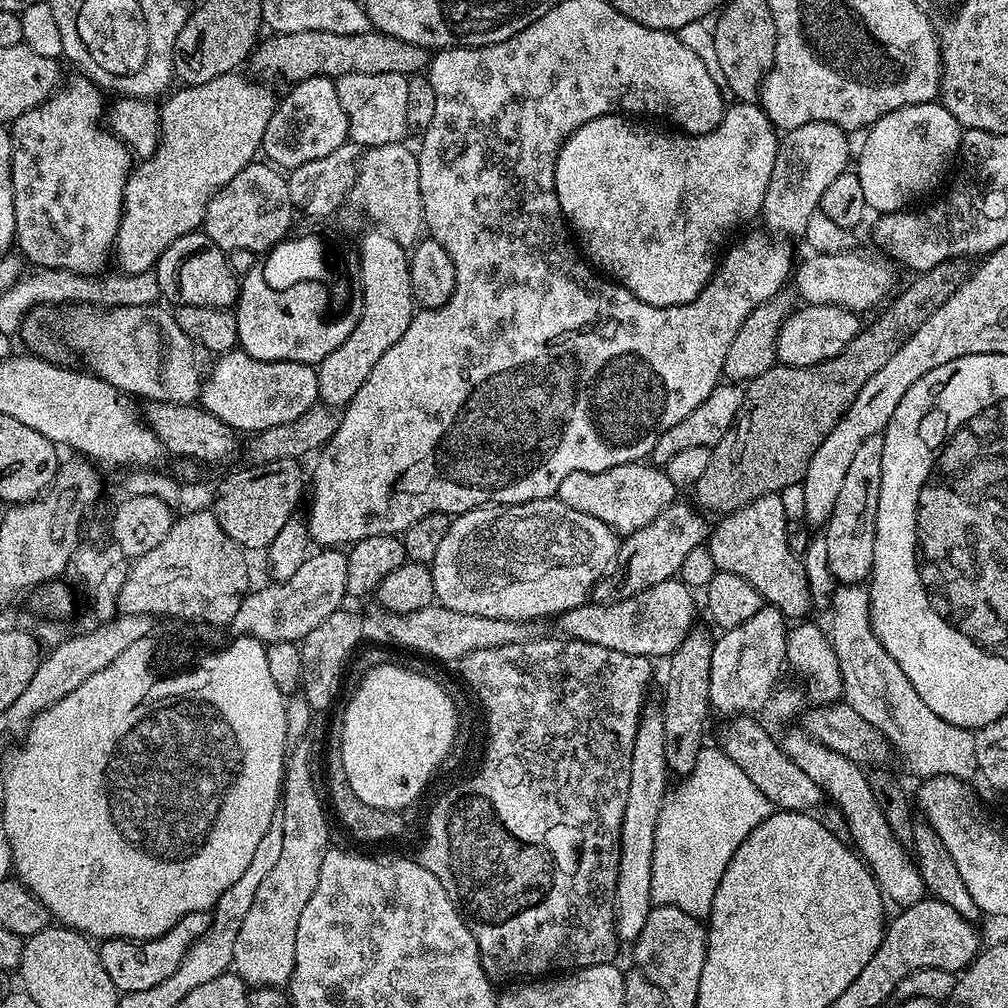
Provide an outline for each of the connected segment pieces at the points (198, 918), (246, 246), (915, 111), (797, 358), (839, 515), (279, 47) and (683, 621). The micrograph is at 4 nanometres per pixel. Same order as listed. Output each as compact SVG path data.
M195 912L186 914L186 918L178 918L166 934L162 934L153 940L137 942L135 940L105 940L99 945L102 966L106 974L110 974L110 982L114 982L117 992L127 994L138 990L150 990L154 986L166 982L178 966L188 956L189 950L208 933L212 925L212 913Z
M250 163L234 174L234 178L230 178L230 182L226 182L226 186L222 186L208 203L202 230L227 253L250 250L264 254L291 233L288 231L292 228L294 209L288 177L271 163L260 163Z
M933 102L930 104L914 104L912 106L902 106L898 110L894 110L890 114L886 114L882 118L878 118L878 122L874 122L871 128L867 129L866 135L868 136L864 140L864 145L860 148L860 161L855 161L854 171L856 176L862 182L862 194L866 194L866 202L868 203L869 209L873 213L883 214L885 212L898 212L909 207L908 204L911 200L916 200L919 196L924 196L940 179L944 176L944 171L952 164L952 159L957 159L958 153L962 148L962 129L960 124L954 118L954 114L950 114L950 110L946 110L943 103Z
M804 304L800 309L789 311L782 322L777 338L776 359L786 366L814 366L818 362L826 362L846 346L860 333L861 317L849 308L842 306L822 306L821 304Z
M883 435L871 436L866 438L866 442L862 442L862 447L854 453L854 459L850 461L846 479L842 481L838 502L834 502L834 510L822 528L830 574L837 585L864 584L872 574L878 494L882 490L883 445Z
M302 30L298 34L268 34L257 43L251 57L250 65L257 77L264 82L272 80L288 80L289 85L297 84L300 80L315 76L345 76L351 72L358 74L402 74L413 77L423 73L430 63L429 49L414 46L410 42L402 42L402 38L387 36L375 30L362 34L326 34L322 30Z
M673 578L666 582L658 582L658 586L650 586L646 590L642 590L638 594L634 594L630 598L622 598L621 600L610 600L607 602L585 602L580 604L576 608L571 608L565 612L560 613L559 616L555 617L554 624L560 627L559 635L569 640L581 640L582 642L590 642L594 646L606 646L606 650L618 650L622 654L634 654L635 656L646 656L649 658L667 658L672 655L674 650L678 650L678 646L682 646L682 642L686 638L686 634L692 631L694 625L697 623L696 620L696 600L694 597L693 589L687 588L684 583L678 579Z

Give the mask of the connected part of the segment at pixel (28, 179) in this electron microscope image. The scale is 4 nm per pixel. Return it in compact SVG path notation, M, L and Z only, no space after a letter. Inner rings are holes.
M83 74L72 75L76 76L70 77L69 80L67 77L63 87L53 92L34 110L26 110L26 114L22 114L10 125L12 133L12 189L14 190L14 218L16 219L15 247L27 263L29 260L29 265L37 268L57 268L58 270L73 271L74 274L78 275L99 276L105 271L104 263L110 260L114 252L118 226L124 209L124 191L126 190L126 182L132 174L134 157L129 152L128 147L111 130L106 130L105 125L104 128L100 125L100 119L103 116L105 119L106 116L106 104L104 108L106 96L102 89Z

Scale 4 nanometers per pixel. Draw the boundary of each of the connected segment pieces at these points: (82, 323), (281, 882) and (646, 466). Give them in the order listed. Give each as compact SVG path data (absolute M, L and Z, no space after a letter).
M90 304L75 306L41 306L34 307L25 317L20 329L25 344L36 354L52 354L48 352L77 352L86 363L87 371L93 376L110 382L122 393L133 398L141 396L144 402L161 400L171 404L194 404L200 399L200 385L210 367L209 357L178 326L175 315L171 311L160 308L156 304L146 306L122 306L121 308L97 307Z
M300 742L287 753L284 787L278 809L282 814L282 855L271 868L270 874L266 874L262 886L258 886L258 894L254 897L246 918L242 918L242 930L238 930L238 938L234 942L232 968L252 988L283 989L292 976L298 918L302 915L306 902L310 902L314 886L318 886L322 858L326 858L330 847L329 813L326 811L322 792L314 790L308 749L307 743Z
M648 462L623 464L601 472L566 474L558 493L558 498L566 507L590 514L590 518L598 518L598 522L606 522L606 526L613 528L617 534L642 530L642 526L654 522L654 518L658 518L658 514L662 514L662 510L677 496L678 490L663 467Z

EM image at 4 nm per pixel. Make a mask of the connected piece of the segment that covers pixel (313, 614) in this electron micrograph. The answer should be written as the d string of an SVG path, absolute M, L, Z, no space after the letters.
M332 546L313 551L306 562L302 562L302 567L286 578L286 582L268 582L265 588L245 595L234 621L235 631L252 636L265 645L304 640L314 626L330 618L330 614L341 611L343 604L340 603L348 596L347 573L348 558L343 551Z

